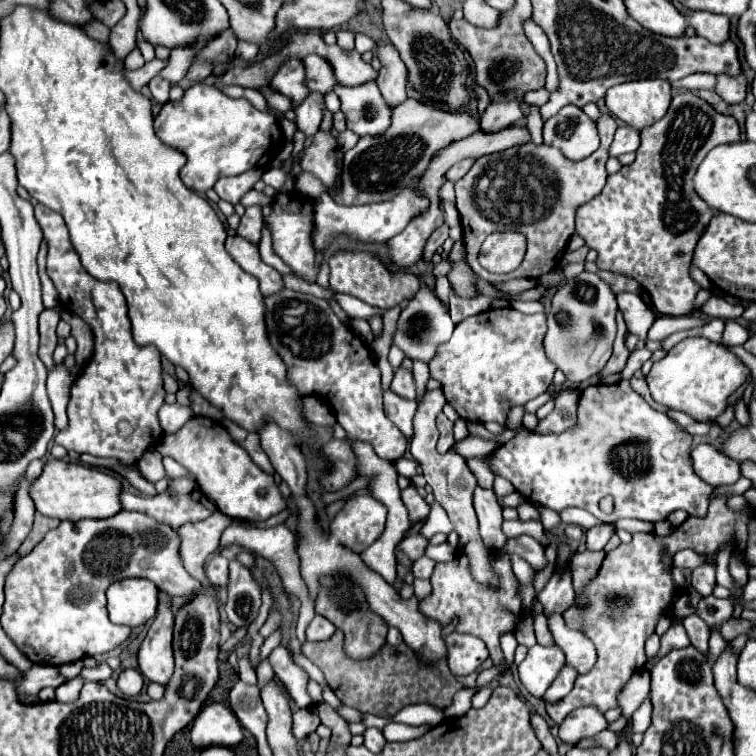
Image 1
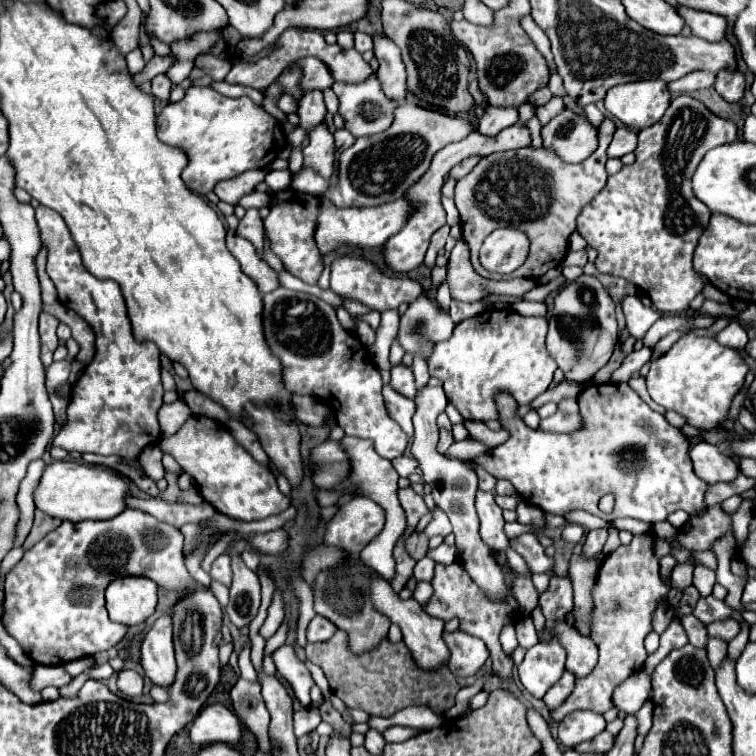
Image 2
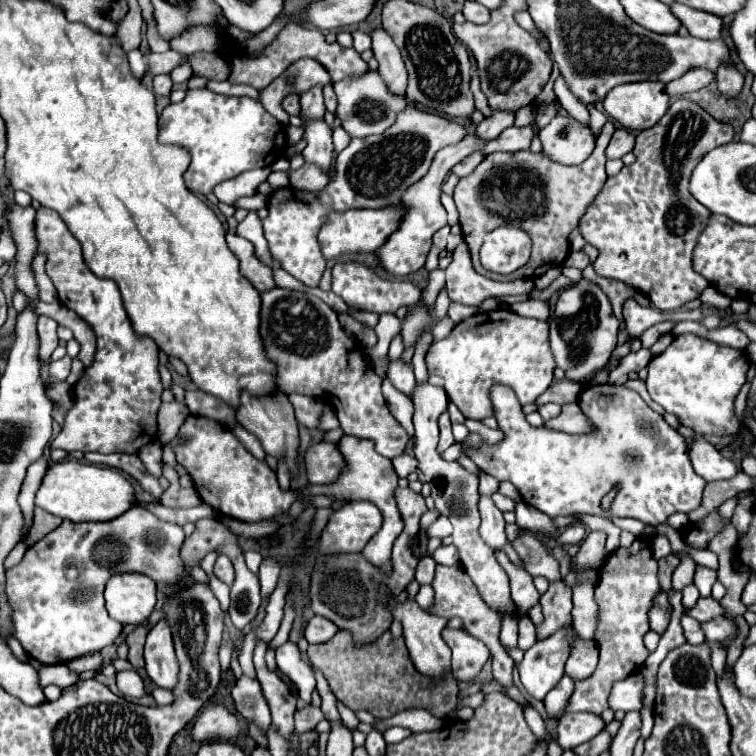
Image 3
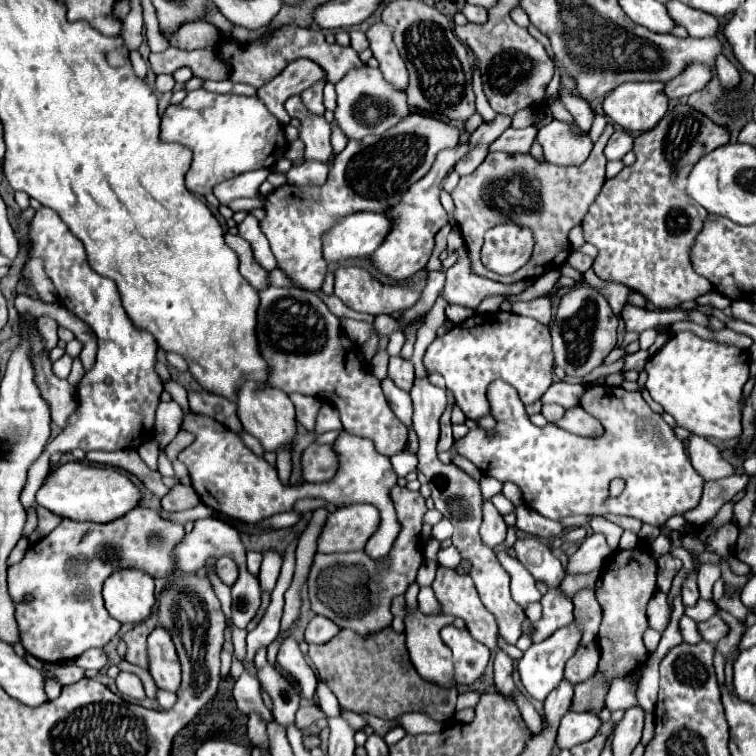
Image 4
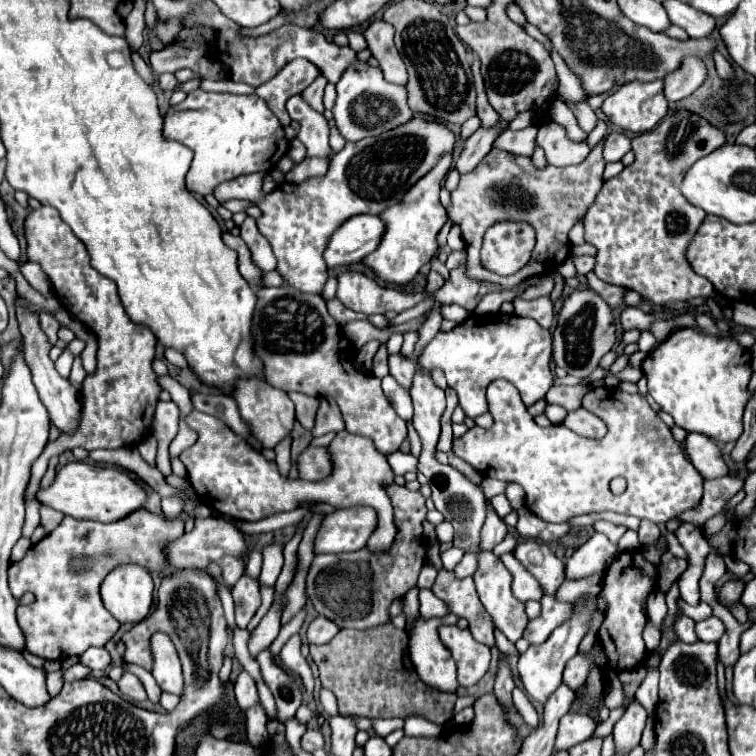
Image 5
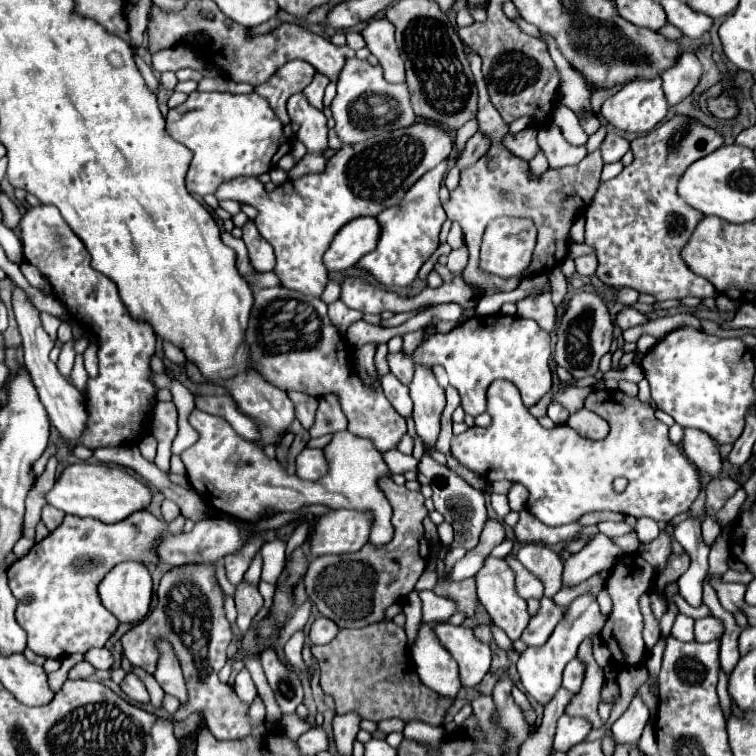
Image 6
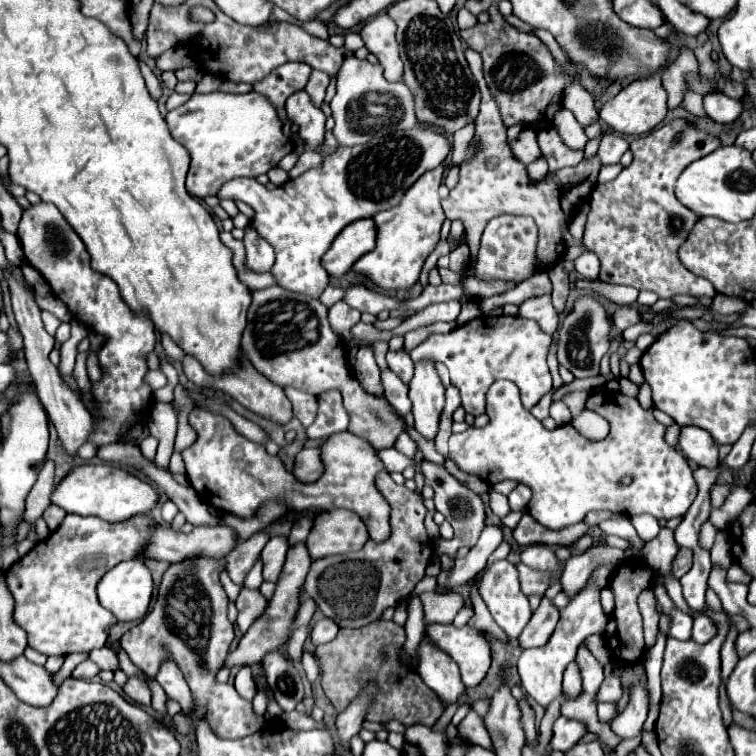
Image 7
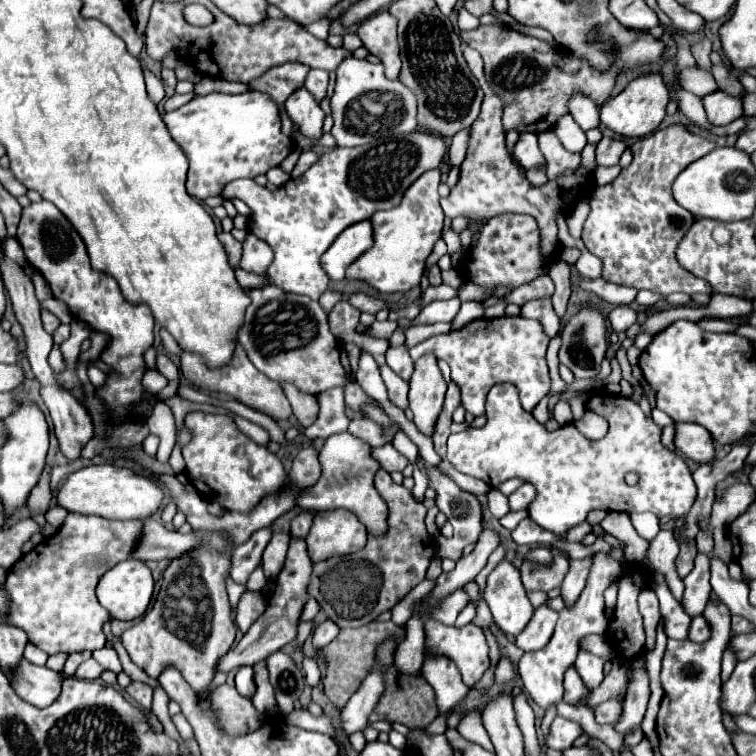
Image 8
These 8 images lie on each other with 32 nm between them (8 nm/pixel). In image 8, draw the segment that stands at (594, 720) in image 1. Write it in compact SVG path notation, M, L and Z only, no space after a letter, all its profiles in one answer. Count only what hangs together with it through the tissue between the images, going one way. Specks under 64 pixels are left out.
M556 718L552 722L552 728L550 728L550 734L546 738L546 746L548 748L554 748L554 750L566 750L574 744L574 740L582 734L582 726L578 722L572 722L572 720L566 720L566 718Z

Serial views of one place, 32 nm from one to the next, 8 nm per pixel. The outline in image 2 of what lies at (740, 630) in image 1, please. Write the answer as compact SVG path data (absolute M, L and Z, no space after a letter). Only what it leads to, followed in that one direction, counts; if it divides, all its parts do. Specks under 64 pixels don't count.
M726 618L726 620L722 620L722 622L712 622L712 624L708 624L706 628L708 628L708 634L710 634L710 636L718 636L718 638L730 642L732 638L738 636L738 632L742 630L742 624L736 622L734 618Z

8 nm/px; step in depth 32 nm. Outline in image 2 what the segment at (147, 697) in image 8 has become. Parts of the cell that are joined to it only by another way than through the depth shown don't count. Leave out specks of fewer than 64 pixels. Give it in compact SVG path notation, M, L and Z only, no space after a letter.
M120 670L118 674L118 690L126 696L140 696L144 688L144 680L136 670Z

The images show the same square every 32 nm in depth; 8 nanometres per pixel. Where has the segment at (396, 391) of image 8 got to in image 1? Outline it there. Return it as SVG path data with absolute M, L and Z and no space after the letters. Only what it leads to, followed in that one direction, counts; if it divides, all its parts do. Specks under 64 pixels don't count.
M392 390L384 392L384 412L388 416L388 420L392 420L392 424L396 424L396 428L410 438L414 434L412 430L412 418L416 412L416 402L410 400L400 400L400 396L396 396Z

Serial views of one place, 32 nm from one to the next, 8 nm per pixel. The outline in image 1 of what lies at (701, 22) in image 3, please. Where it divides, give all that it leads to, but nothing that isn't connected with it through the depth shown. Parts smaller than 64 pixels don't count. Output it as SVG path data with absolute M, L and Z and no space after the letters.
M690 12L688 16L690 26L696 28L696 34L704 36L712 44L724 44L730 40L730 18L722 14L708 14L708 12Z

